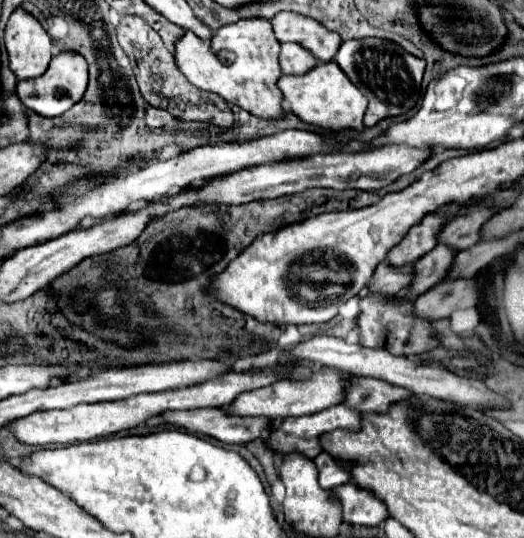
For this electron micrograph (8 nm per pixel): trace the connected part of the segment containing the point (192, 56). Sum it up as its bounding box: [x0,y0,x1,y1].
[175,19,287,119]

